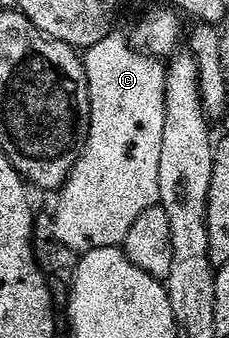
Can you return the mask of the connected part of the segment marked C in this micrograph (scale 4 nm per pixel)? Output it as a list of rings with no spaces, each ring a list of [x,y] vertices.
[[[112,33],[101,37],[92,47],[86,48],[81,55],[85,77],[87,78],[87,96],[89,97],[89,117],[87,118],[87,140],[83,142],[83,149],[79,152],[75,164],[72,165],[67,179],[58,192],[59,200],[53,210],[54,230],[53,234],[69,249],[82,253],[89,249],[101,249],[102,247],[117,247],[122,244],[125,233],[129,233],[129,225],[145,213],[145,209],[156,206],[159,202],[159,182],[157,181],[157,164],[161,162],[161,129],[165,129],[165,67],[158,58],[152,57],[142,50],[136,49],[123,35]]]

